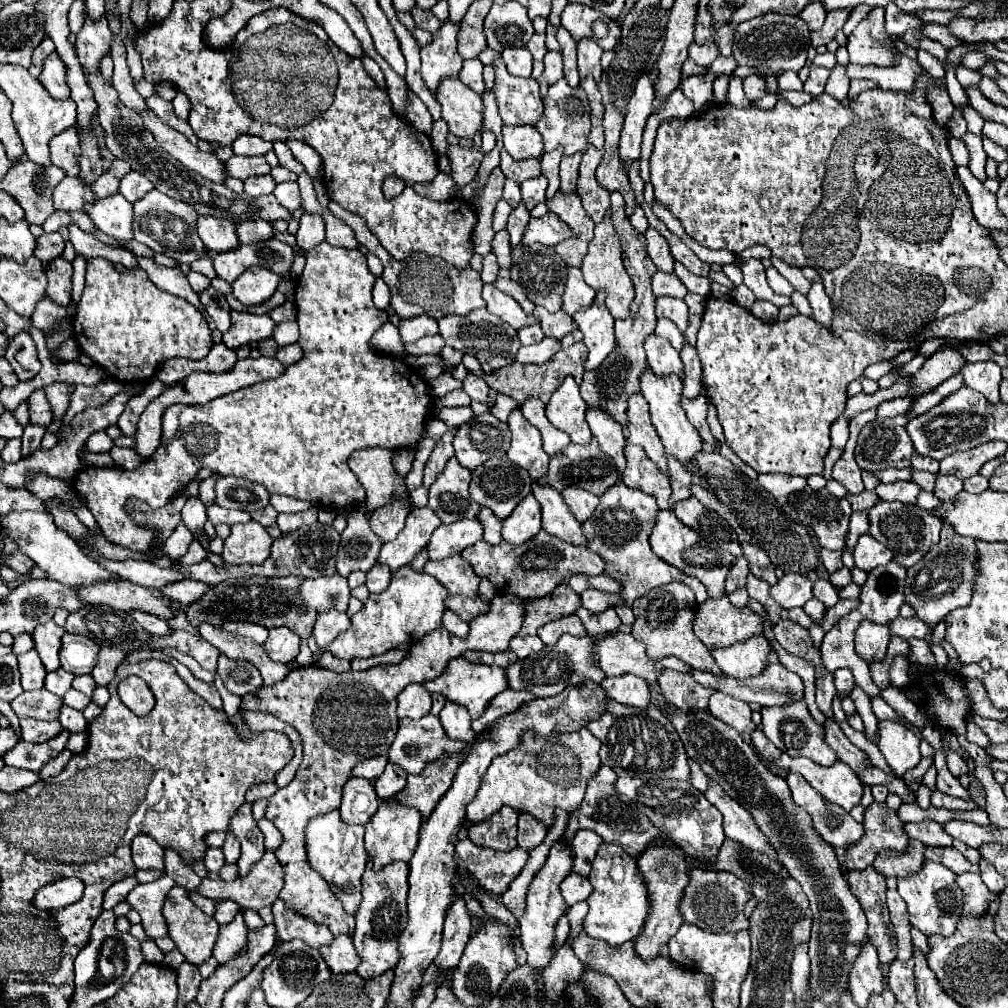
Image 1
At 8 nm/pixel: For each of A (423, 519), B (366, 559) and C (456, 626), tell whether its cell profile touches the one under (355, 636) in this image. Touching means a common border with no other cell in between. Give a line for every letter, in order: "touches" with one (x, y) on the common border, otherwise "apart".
A: touches (399, 568)
B: apart
C: touches (441, 617)

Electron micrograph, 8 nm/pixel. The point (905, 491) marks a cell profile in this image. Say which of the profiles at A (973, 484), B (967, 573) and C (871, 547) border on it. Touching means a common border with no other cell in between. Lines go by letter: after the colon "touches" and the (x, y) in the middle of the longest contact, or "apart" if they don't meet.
A: apart
B: apart
C: apart

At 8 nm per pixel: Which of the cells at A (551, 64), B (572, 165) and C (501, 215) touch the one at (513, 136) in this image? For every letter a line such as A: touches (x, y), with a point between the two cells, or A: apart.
A: apart
B: apart
C: apart

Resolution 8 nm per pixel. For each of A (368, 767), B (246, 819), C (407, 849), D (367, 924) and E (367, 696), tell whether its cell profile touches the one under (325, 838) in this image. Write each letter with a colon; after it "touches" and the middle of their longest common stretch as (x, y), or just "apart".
A: apart
B: apart
C: touches (364, 843)
D: touches (361, 886)
E: touches (318, 872)

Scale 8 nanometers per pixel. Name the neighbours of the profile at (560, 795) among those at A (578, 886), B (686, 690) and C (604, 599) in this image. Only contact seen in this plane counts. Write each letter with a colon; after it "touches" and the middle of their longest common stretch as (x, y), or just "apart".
A: apart
B: apart
C: apart

